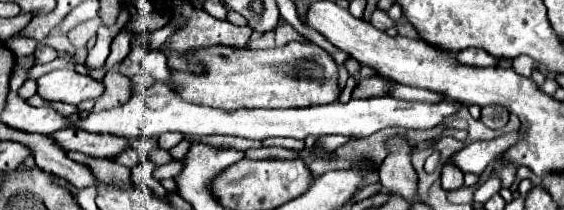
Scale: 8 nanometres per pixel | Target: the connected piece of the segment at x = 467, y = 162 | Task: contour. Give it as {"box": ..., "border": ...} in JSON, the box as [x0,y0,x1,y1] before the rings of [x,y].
{"box":[451,130,525,174],"border":[[[513,130],[505,136],[499,136],[495,140],[489,142],[471,142],[467,144],[463,150],[455,152],[451,156],[453,164],[457,164],[463,172],[473,172],[473,174],[481,174],[485,172],[485,168],[497,160],[507,148],[515,146],[525,134],[521,130]]]}

